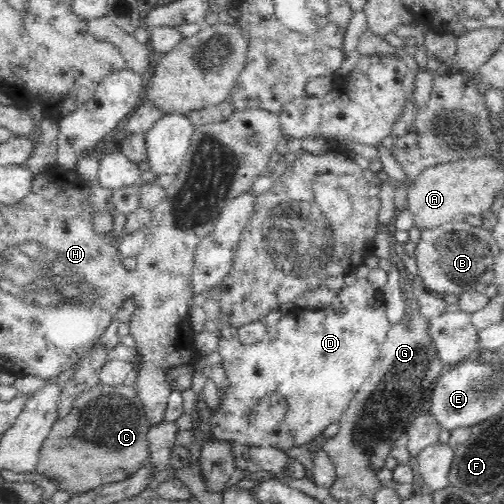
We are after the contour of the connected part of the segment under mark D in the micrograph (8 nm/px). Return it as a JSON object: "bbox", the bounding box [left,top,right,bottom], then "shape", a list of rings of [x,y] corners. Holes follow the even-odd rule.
{"bbox":[207,279,391,450],"shape":[[[357,279],[350,287],[343,289],[345,298],[325,310],[308,312],[294,308],[284,309],[284,316],[269,328],[268,335],[256,344],[244,345],[238,342],[237,327],[227,322],[220,325],[222,335],[216,349],[221,359],[230,389],[221,397],[221,406],[211,412],[207,430],[218,441],[238,441],[245,445],[274,445],[286,450],[292,446],[308,445],[332,422],[339,422],[342,413],[350,406],[350,401],[370,378],[374,370],[379,346],[389,330],[391,323],[386,319],[385,300],[378,294],[369,279]],[[278,394],[286,403],[282,420],[266,430],[257,417],[258,402],[264,396]]]}

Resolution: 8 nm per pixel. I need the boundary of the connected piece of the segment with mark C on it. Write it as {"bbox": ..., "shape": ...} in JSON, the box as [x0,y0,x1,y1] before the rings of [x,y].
{"bbox":[35,384,151,495],"shape":[[[102,384],[94,386],[77,396],[74,408],[68,416],[56,421],[42,443],[35,471],[52,478],[58,490],[66,490],[72,495],[85,493],[105,484],[127,480],[147,462],[149,455],[147,432],[151,425],[146,418],[142,403],[135,397],[131,386],[124,384],[117,387]]]}

